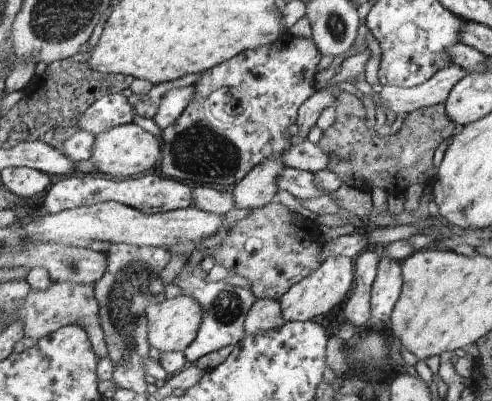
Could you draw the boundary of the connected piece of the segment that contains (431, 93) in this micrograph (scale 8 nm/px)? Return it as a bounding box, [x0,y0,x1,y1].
[377,63,469,114]

